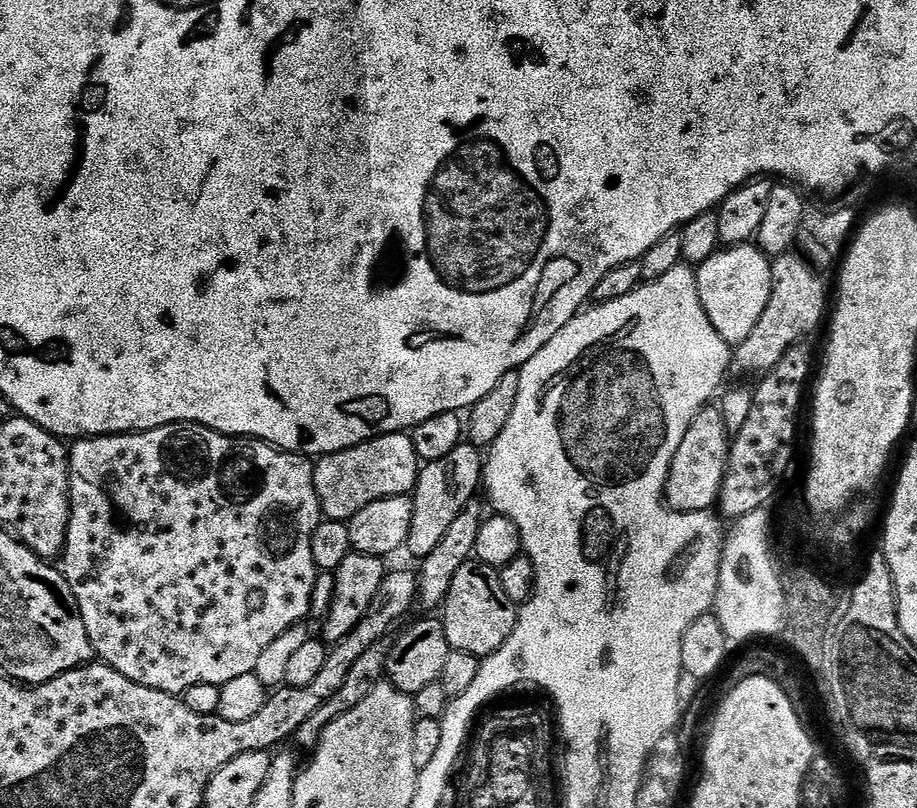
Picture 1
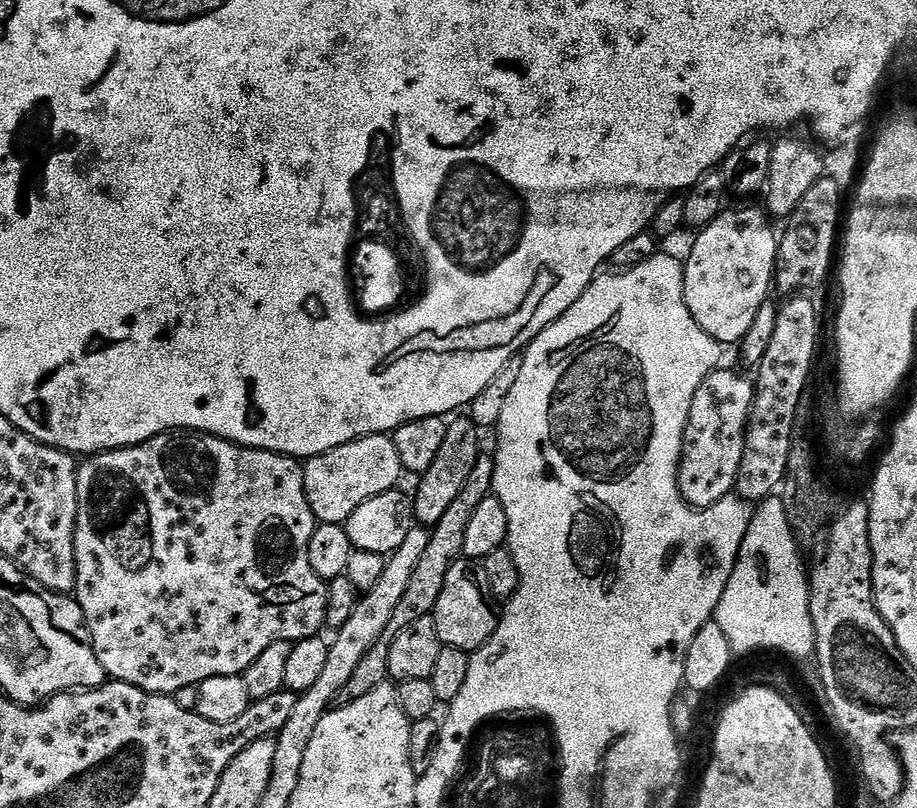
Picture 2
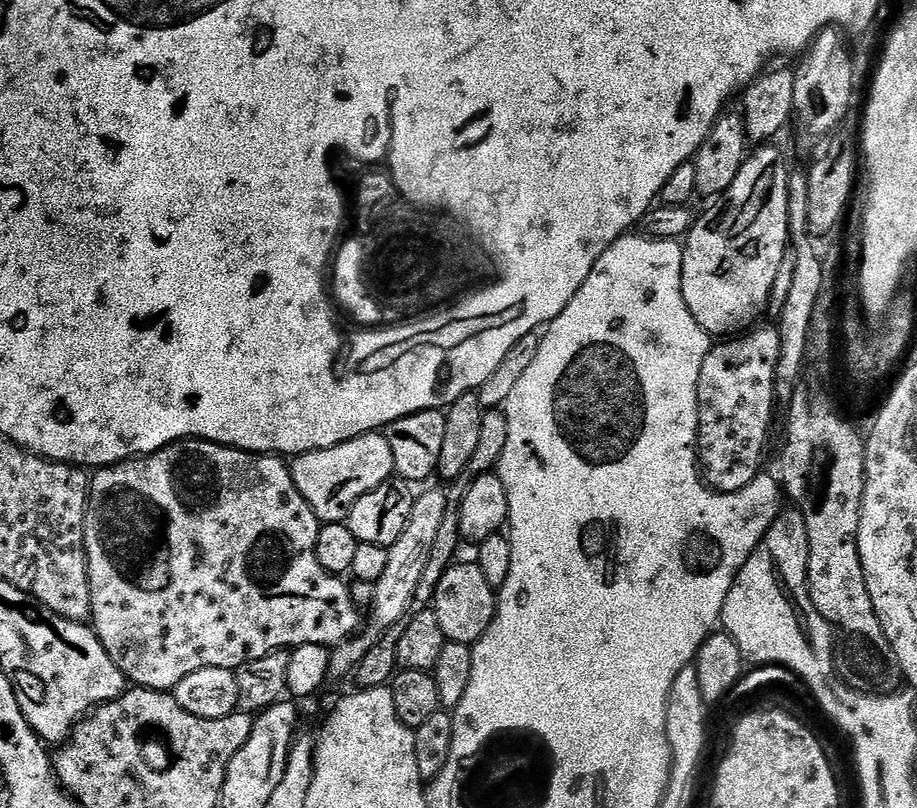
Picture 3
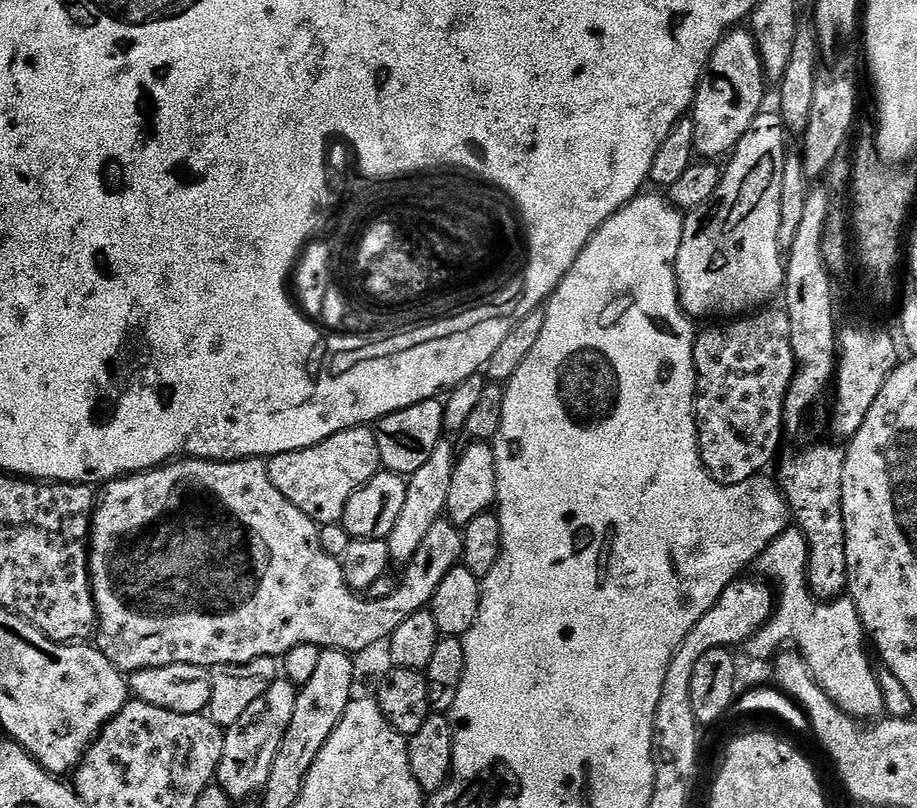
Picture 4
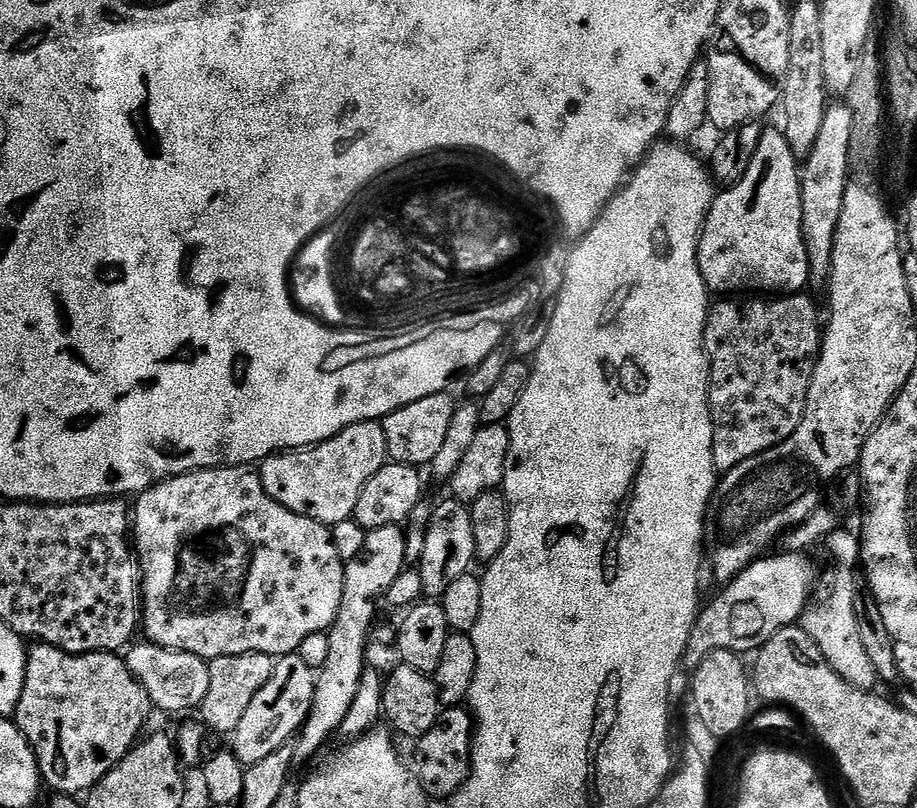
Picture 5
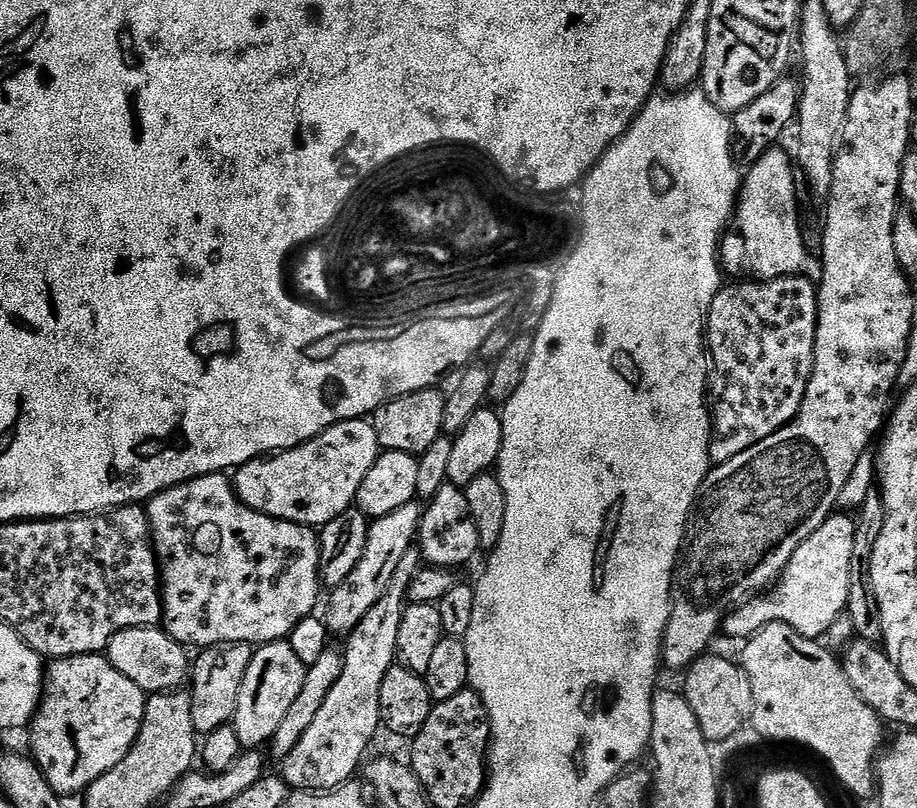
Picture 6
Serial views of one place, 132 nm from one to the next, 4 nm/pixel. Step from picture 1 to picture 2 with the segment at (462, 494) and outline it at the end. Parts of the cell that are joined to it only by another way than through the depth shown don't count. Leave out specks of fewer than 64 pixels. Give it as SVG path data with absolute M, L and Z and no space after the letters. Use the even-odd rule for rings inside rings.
M471 418L464 420L453 419L446 430L446 438L438 450L438 458L434 458L430 470L426 470L420 477L420 485L414 491L414 507L416 510L416 524L431 526L446 514L446 510L458 498L462 486L466 486L466 478L470 478L470 470L474 470L474 462L482 455L480 448L481 429L477 428Z

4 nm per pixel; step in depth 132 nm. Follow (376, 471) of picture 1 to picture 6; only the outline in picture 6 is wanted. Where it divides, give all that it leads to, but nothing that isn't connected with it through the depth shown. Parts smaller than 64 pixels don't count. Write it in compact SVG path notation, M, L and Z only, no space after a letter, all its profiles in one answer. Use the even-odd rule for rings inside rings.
M367 419L347 420L296 448L246 462L235 469L234 487L242 503L270 518L319 529L355 505L358 486L381 451L378 434Z

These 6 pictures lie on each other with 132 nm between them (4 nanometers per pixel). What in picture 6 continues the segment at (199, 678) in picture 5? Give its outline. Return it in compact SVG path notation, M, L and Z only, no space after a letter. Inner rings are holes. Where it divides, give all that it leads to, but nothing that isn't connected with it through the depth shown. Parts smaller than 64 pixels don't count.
M163 627L154 628L131 628L122 630L110 638L106 649L106 659L134 686L141 688L145 694L155 694L157 692L174 692L183 689L190 680L190 656L186 653L185 645L164 631Z

